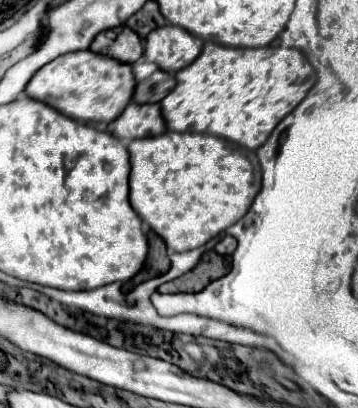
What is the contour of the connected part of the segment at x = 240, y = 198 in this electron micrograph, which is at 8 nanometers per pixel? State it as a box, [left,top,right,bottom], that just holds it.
[129,132,261,252]

